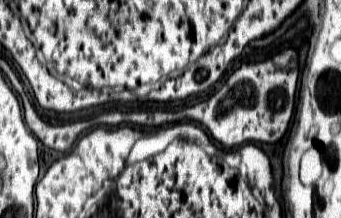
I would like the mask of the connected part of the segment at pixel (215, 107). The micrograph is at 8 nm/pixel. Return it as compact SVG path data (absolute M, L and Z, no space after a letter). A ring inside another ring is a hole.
M283 50L265 62L243 64L207 102L191 106L191 122L203 124L211 132L211 138L223 148L237 148L247 142L275 144L287 132L295 112L297 80L299 62L293 50Z

